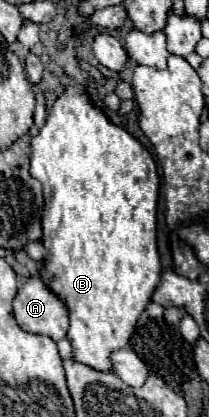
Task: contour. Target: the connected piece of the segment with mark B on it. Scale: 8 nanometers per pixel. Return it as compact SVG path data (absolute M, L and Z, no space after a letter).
M65 88L57 98L39 136L31 140L31 176L43 186L43 246L47 258L39 268L43 284L67 306L73 360L99 372L113 372L111 354L127 348L135 324L151 294L159 286L161 260L157 254L155 214L159 176L151 154L129 132L115 126L101 114L81 88Z

